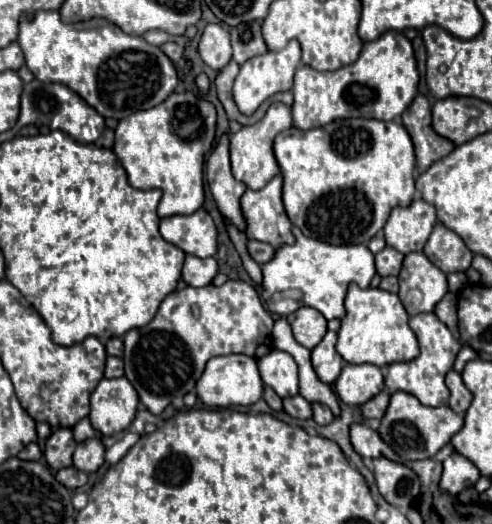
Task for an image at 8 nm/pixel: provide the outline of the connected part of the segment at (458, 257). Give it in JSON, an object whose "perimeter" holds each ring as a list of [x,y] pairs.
{"perimeter":[[[436,223],[428,243],[424,245],[424,255],[444,273],[466,271],[472,261],[472,251],[454,231],[444,227],[442,223]]]}

